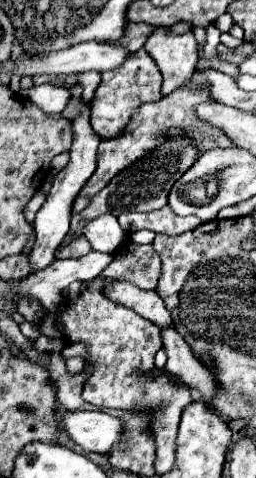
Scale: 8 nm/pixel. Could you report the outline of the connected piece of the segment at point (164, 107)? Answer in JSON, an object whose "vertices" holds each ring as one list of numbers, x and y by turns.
{"vertices":[[185,87,185,89,177,89,171,95,163,97,161,101,155,103,147,103,143,107,139,107,139,111,135,111,129,127,125,129,125,133,117,139,105,139,99,145,99,157,97,157,97,171,93,173,93,177,87,181,87,185,81,189,79,197,75,199,73,211,79,213,83,211,91,199,123,169,129,167,129,163,133,163,135,159,141,159,143,155,155,151,155,147,159,147,159,143,165,143,167,137,163,135,165,129,171,127,195,127,195,131,191,131,191,135,195,135,195,139,199,139,199,155,203,155,203,151,209,151,211,147,235,147,235,143,231,143,231,139,227,139,223,135,223,131,219,131,217,127,207,127,207,123,199,121,199,117,195,115,195,107,199,103,207,103,207,101,215,101,213,95,209,95,207,87]]}

